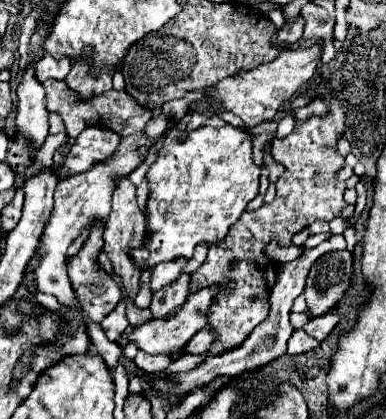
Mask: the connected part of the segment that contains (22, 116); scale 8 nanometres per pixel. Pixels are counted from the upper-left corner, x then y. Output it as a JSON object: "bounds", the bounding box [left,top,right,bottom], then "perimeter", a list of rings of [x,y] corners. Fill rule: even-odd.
{"bounds":[16,63,48,151],"perimeter":[[[32,63],[16,87],[16,129],[32,137],[36,151],[48,135],[48,109],[44,101],[44,87],[36,81]]]}

